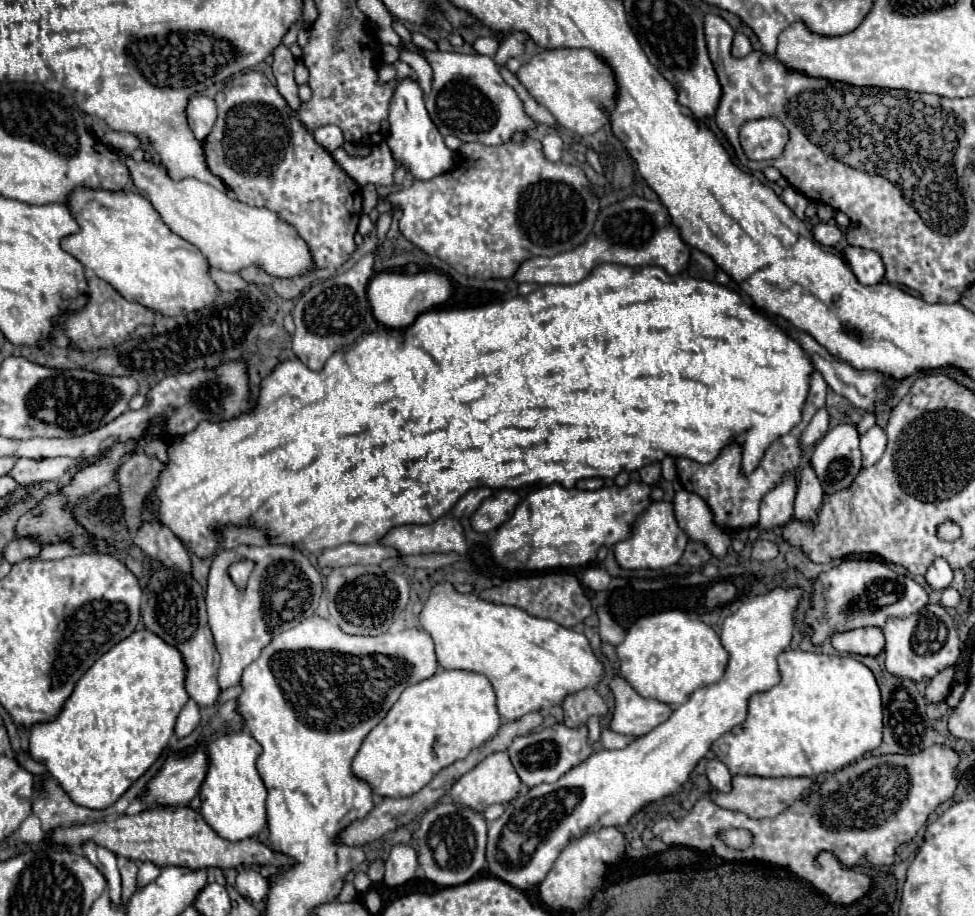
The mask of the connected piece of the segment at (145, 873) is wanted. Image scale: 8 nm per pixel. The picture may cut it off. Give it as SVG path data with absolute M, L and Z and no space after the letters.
M142 862L140 870L138 870L138 888L144 888L148 882L156 880L160 874L160 868L154 866L152 862Z

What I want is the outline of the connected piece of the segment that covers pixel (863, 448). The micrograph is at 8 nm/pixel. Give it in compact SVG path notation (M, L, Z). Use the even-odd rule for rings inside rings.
M880 426L870 428L860 438L860 452L862 452L862 466L872 466L882 458L882 452L886 448L886 432Z

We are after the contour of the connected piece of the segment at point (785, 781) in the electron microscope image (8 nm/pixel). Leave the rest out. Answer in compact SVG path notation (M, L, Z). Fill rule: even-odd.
M732 776L732 790L730 792L718 792L710 790L708 798L726 810L738 810L744 812L750 818L772 818L780 812L784 812L794 800L802 798L802 792L812 784L810 778L760 778L760 776Z

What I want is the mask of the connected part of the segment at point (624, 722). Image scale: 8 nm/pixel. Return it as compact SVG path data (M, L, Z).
M616 676L610 684L616 696L616 708L610 720L610 728L618 734L628 736L644 736L662 722L666 722L672 714L672 706L660 700L642 698L634 692L634 688L620 676Z

